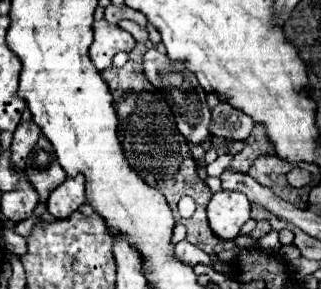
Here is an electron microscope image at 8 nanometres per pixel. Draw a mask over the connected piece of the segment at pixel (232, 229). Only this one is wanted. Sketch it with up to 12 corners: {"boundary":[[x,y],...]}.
{"boundary":[[218,191],[208,203],[208,223],[222,239],[236,239],[250,219],[240,191]]}

